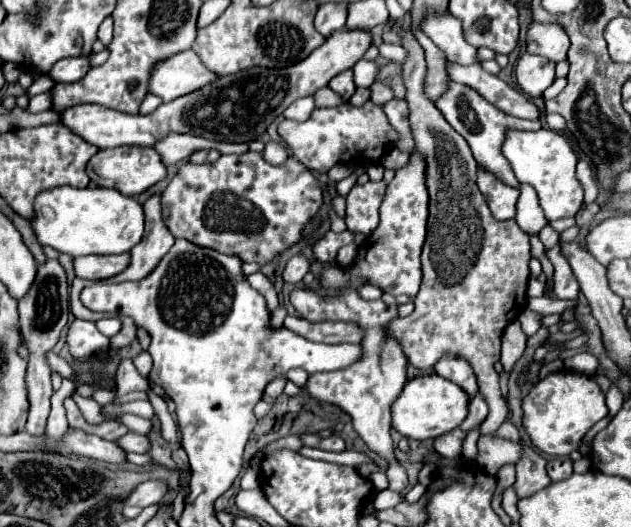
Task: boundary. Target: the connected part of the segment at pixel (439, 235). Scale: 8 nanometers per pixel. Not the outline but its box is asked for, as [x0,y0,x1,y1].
[389,29,529,435]

